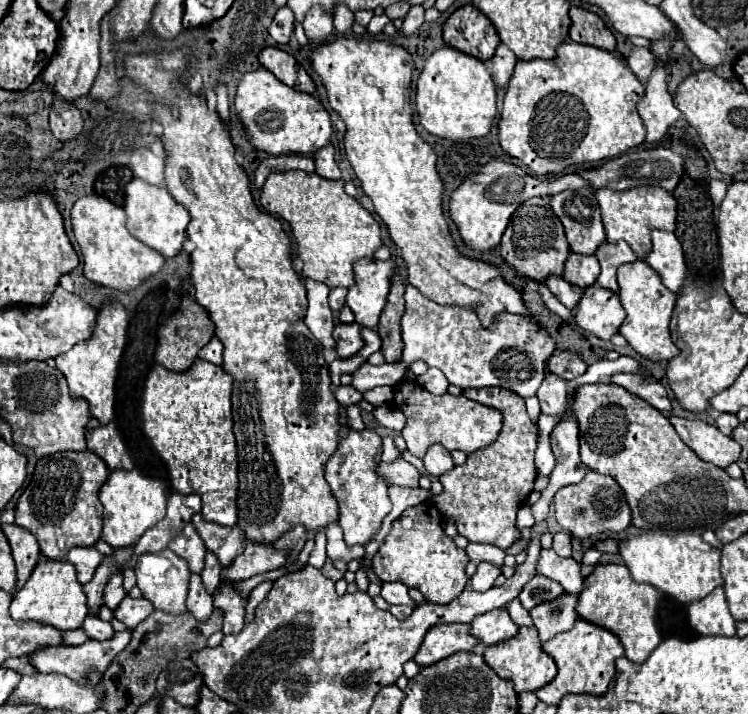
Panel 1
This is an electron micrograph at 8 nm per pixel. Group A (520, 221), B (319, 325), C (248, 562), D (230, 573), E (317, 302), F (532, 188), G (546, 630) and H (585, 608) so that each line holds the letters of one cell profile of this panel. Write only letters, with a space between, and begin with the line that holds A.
A
B E
C D
F
G
H

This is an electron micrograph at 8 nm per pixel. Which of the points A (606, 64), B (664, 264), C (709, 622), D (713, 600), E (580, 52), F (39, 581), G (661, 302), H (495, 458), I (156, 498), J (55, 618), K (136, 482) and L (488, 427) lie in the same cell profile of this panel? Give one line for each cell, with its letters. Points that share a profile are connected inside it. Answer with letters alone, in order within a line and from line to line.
A E
B
C D
F J
G
H
I K
L

